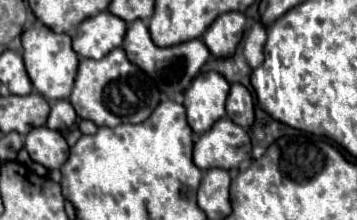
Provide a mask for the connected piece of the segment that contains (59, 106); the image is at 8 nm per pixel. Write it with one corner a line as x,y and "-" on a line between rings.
55,100
51,104
51,114
47,118
47,128
63,132
65,128
69,128
75,122
75,118
77,118
77,114
75,114
73,106
69,104
69,100

